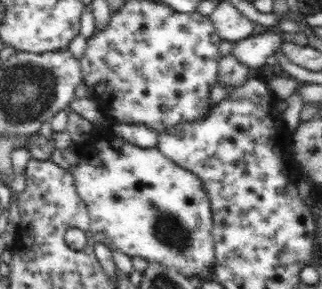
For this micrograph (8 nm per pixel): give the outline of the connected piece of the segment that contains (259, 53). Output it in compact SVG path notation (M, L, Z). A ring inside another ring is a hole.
M259 30L253 37L235 42L231 55L237 57L249 70L259 70L266 65L267 58L275 54L282 45L282 34Z

